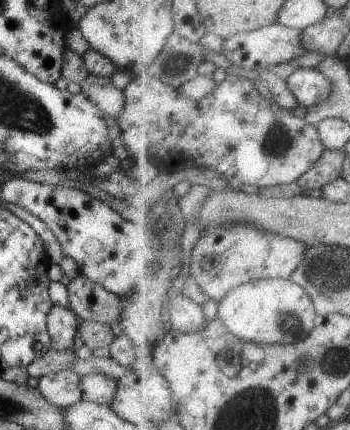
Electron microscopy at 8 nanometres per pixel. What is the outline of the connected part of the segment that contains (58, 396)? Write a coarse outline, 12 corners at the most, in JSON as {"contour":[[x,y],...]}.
{"contour":[[73,370],[45,375],[39,392],[55,406],[81,400]]}

